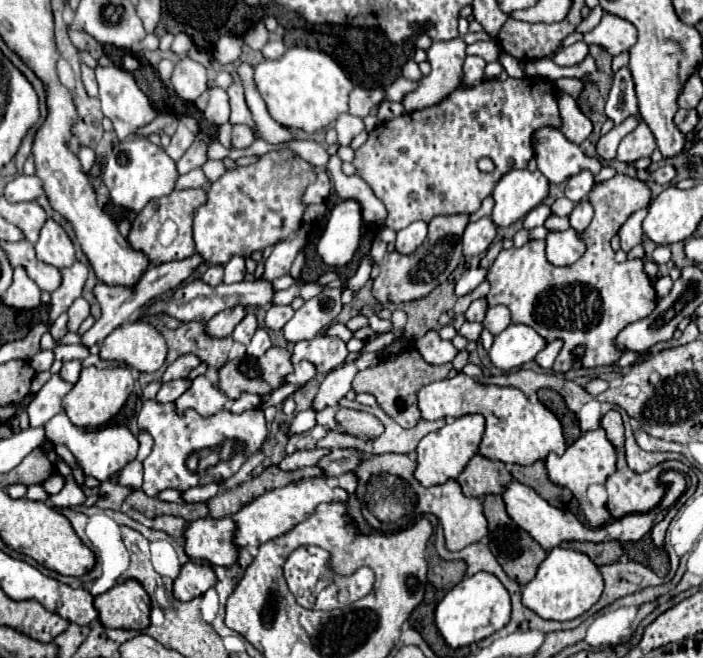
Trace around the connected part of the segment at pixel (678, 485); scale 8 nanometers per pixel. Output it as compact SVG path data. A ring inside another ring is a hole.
M668 470L660 476L660 480L668 480L670 482L670 488L668 488L668 506L674 504L686 490L686 478L680 474L680 472L674 472L674 470Z

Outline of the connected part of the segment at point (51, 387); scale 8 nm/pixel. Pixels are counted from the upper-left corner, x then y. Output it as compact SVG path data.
M54 374L42 390L34 396L34 400L28 406L30 426L44 426L50 418L54 418L58 412L62 412L62 398L72 390L72 384L62 380L58 374Z

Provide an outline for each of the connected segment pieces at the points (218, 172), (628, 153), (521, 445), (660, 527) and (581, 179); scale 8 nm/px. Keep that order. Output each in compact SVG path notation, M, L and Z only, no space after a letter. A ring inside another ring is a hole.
M208 160L208 162L202 166L202 170L204 170L204 174L208 176L210 182L216 182L216 180L226 172L222 160Z
M640 120L638 128L632 130L632 134L628 134L628 138L624 138L618 146L618 160L620 162L632 162L638 158L648 158L656 148L656 140L654 134L650 132L648 124L644 120Z
M462 372L454 378L438 380L420 388L418 408L424 420L482 414L486 418L486 432L480 444L480 454L504 464L534 464L544 460L550 452L560 456L566 450L562 424L544 404L530 402L518 388L484 386Z
M666 516L662 522L658 522L654 528L652 528L652 540L654 540L654 544L658 546L658 548L662 548L664 546L664 534L666 534L666 530L668 530L668 524L670 524L670 518Z
M580 172L572 178L568 178L568 184L566 184L566 198L572 200L572 202L580 202L588 196L588 192L592 190L594 186L594 176L590 172Z

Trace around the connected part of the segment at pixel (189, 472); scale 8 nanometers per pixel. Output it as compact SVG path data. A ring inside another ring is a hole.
M136 380L135 391L142 401L138 414L138 428L148 432L154 440L150 456L144 460L144 484L142 490L148 496L158 496L166 488L184 492L192 486L204 486L210 482L224 482L264 444L268 430L262 410L248 410L244 414L232 414L222 410L210 418L198 416L188 410L184 416L174 414L174 404L156 404L156 400L142 398L142 386Z

